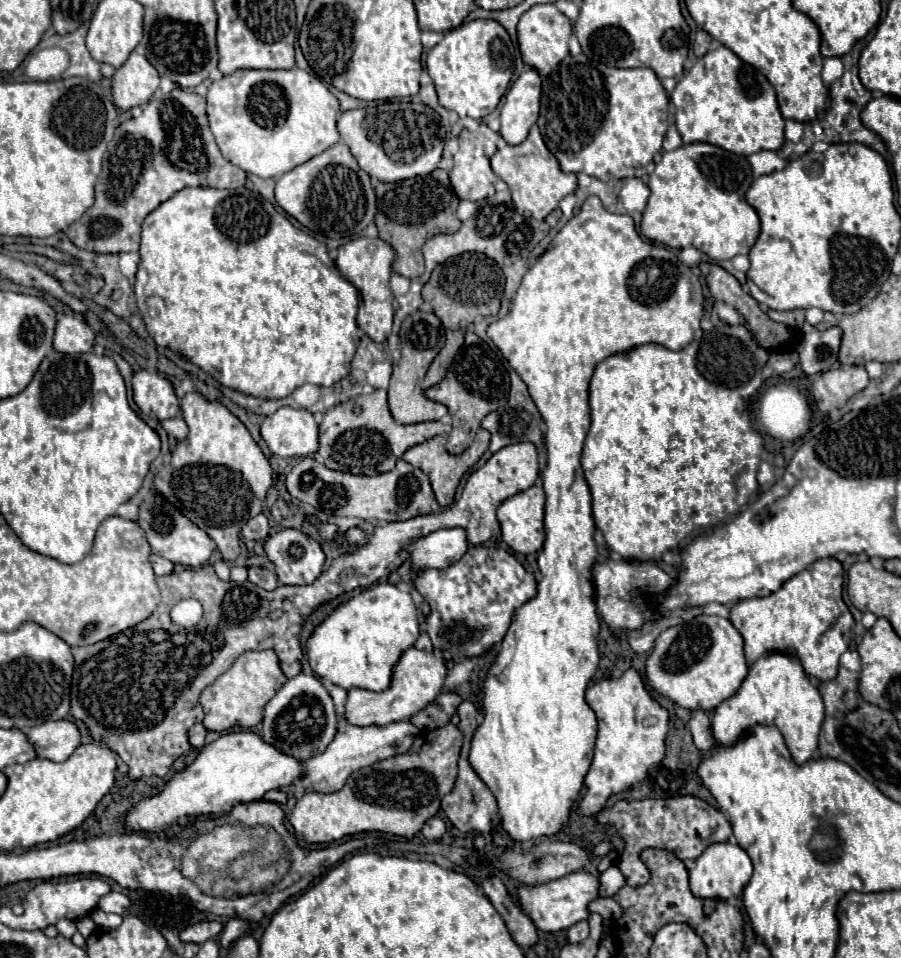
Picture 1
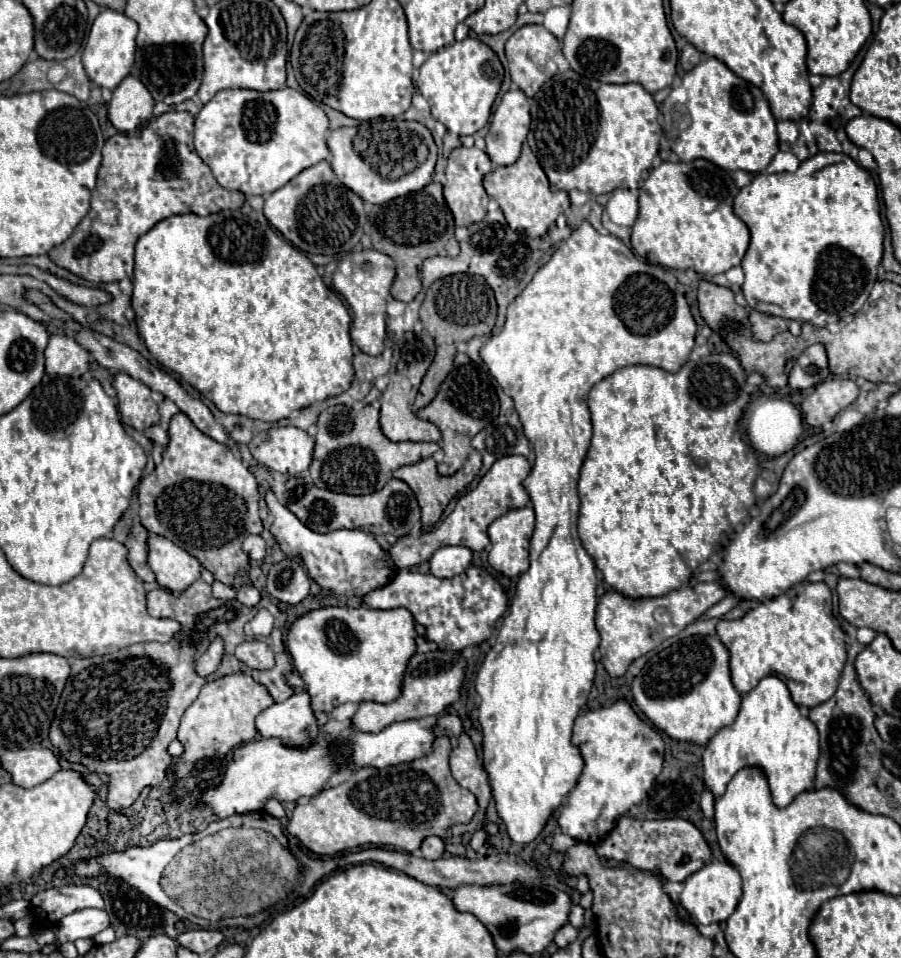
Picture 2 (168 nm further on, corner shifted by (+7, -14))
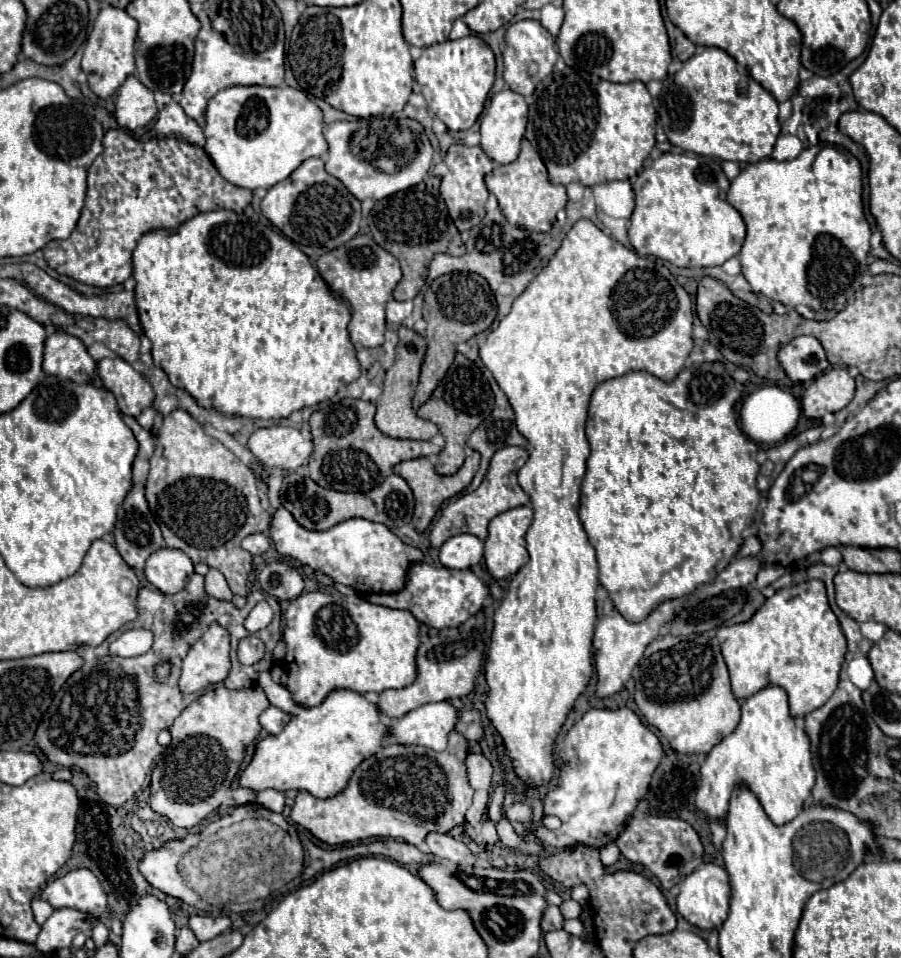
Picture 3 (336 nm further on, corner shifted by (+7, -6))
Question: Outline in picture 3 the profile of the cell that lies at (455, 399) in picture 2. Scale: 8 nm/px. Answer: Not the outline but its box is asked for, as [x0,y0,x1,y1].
[417,353,493,475]

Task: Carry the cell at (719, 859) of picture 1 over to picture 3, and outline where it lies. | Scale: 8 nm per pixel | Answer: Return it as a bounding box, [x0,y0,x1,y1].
[677,863,731,929]

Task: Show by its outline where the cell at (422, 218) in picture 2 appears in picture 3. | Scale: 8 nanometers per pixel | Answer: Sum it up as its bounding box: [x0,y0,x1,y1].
[369,177,465,301]

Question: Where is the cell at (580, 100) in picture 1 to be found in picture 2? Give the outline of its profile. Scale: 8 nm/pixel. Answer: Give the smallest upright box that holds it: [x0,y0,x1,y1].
[527,71,663,227]

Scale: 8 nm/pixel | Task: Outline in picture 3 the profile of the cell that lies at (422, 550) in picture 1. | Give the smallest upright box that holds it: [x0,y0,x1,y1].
[439,533,483,569]

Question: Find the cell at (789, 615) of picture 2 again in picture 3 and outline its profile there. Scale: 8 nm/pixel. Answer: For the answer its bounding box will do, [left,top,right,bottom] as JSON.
[717,579,847,717]

